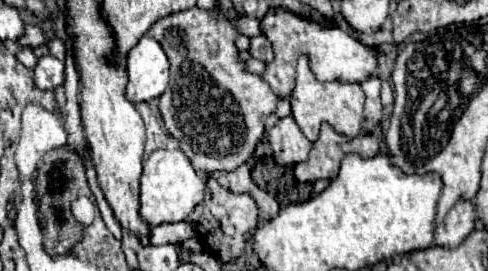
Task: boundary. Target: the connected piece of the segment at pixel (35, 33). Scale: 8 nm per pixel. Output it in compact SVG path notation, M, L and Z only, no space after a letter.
M27 24L25 26L25 34L19 38L19 44L21 46L27 46L27 48L37 48L37 46L43 46L45 42L45 36L43 36L43 30L35 24Z

